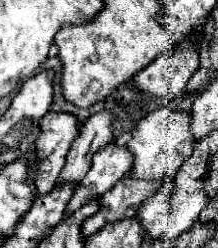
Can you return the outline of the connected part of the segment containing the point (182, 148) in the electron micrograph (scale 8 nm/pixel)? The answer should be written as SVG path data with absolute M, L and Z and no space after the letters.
M159 108L151 112L147 118L143 118L141 122L137 122L131 132L131 140L127 142L127 150L135 158L129 176L139 180L173 182L177 176L177 168L181 168L181 164L193 152L193 134L189 132L189 124L191 120L187 112L173 112L169 108Z

